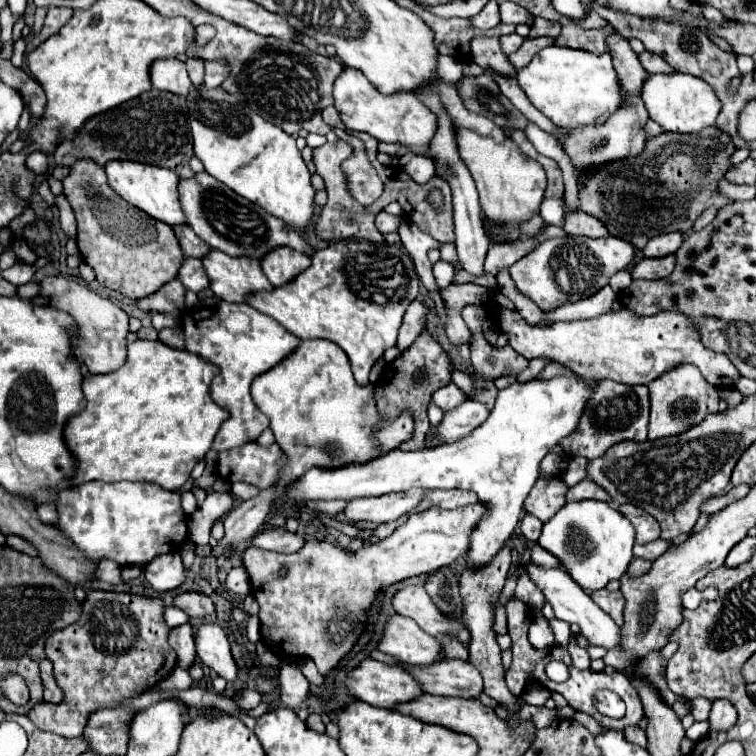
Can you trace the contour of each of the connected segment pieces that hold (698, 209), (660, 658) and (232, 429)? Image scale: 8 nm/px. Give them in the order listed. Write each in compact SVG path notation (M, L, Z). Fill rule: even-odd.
M716 127L692 135L662 133L648 139L646 149L638 157L590 171L584 187L580 187L580 209L598 217L610 235L630 241L636 249L642 249L660 233L690 233L704 209L722 209L726 203L732 203L720 195L718 183L722 175L714 175L714 169L728 169L734 151L730 135Z
M668 643L660 653L650 653L646 659L640 659L636 665L634 665L634 673L644 677L646 681L654 683L660 691L660 695L666 699L668 705L672 705L676 701L676 695L668 689L666 685L666 677L662 677L662 671L664 671L664 665L668 663L668 659L676 653L678 649L678 643Z
M218 303L216 311L210 311L210 319L200 319L192 313L184 313L184 337L186 351L200 355L204 361L216 365L220 371L210 383L210 397L214 403L224 407L230 417L222 423L212 443L214 451L226 451L250 441L256 441L258 435L268 427L266 415L254 405L250 397L250 383L254 377L270 371L276 363L284 361L300 343L296 335L290 335L276 319L256 311L250 305L232 305ZM232 315L242 317L242 323L232 325Z

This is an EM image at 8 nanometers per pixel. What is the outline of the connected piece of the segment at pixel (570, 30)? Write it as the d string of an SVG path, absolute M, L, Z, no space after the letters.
M560 19L562 25L562 33L556 39L556 45L562 47L570 47L570 49L586 49L594 55L602 55L608 51L606 41L604 41L604 29L582 29L576 23L572 23L570 19Z

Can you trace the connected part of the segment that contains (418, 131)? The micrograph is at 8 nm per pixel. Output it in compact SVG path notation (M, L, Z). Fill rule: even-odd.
M346 67L334 83L334 105L340 111L342 121L348 129L370 133L384 143L400 143L416 155L430 157L430 141L436 133L438 119L412 93L382 95L360 71Z

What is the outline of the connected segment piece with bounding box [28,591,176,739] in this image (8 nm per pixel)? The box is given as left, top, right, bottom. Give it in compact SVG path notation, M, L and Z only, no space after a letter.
M90 591L86 595L78 623L46 639L46 657L54 665L54 679L66 701L60 705L40 703L28 717L38 729L68 739L84 733L88 715L106 707L114 709L128 697L138 697L150 683L162 679L164 669L170 675L176 667L176 653L168 645L162 599L108 591Z

